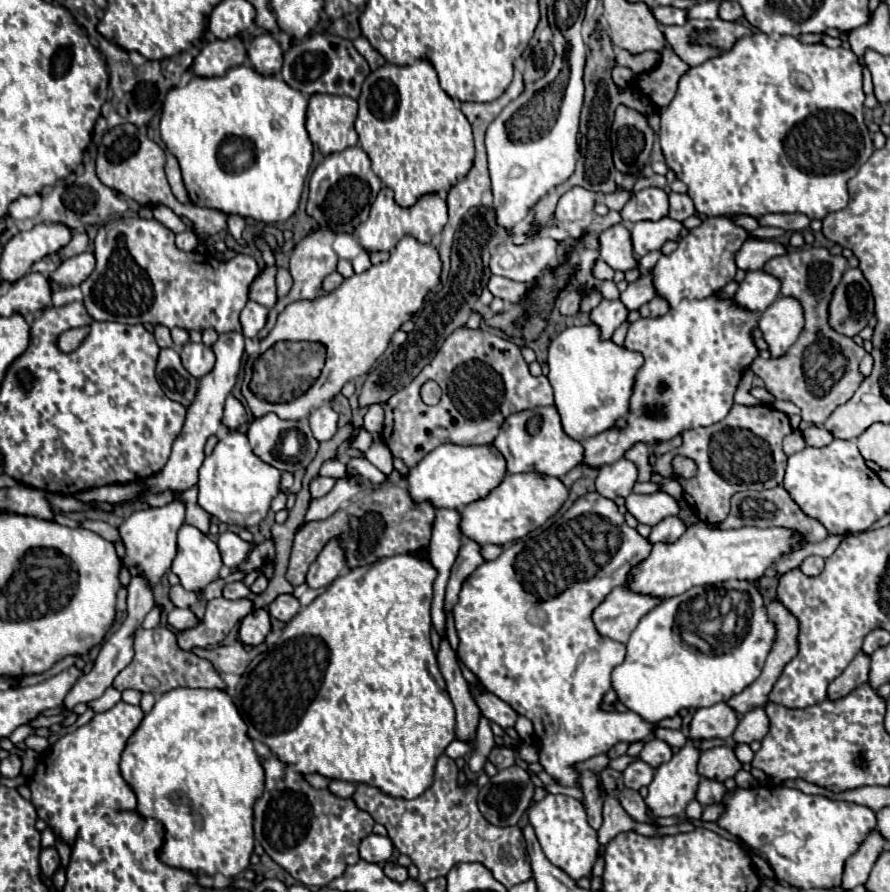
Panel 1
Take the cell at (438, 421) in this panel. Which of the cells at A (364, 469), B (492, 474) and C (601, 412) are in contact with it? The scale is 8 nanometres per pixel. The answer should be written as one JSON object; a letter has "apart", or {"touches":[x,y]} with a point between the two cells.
{"A":"apart","B":{"touches":[449,442]},"C":{"touches":[551,388]}}

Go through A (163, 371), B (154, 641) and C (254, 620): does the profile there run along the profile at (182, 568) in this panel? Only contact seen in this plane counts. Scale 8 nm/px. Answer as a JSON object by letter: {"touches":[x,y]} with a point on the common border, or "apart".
{"A":"apart","B":"apart","C":"apart"}

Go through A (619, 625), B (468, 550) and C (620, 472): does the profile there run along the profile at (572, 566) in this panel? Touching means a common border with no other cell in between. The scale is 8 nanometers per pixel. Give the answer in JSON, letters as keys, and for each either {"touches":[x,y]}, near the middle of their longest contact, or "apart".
{"A":{"touches":[595,623]},"B":{"touches":[463,583]},"C":{"touches":[604,496]}}

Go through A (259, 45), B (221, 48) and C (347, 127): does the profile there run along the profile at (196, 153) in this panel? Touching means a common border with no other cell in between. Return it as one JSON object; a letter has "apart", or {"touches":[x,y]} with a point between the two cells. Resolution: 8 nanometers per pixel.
{"A":{"touches":[261,72]},"B":{"touches":[221,75]},"C":{"touches":[305,126]}}

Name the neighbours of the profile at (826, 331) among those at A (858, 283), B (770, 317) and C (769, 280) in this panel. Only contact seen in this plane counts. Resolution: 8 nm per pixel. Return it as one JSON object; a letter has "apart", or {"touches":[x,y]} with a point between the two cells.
{"A":{"touches":[828,308]},"B":{"touches":[802,326]},"C":{"touches":[776,277]}}

